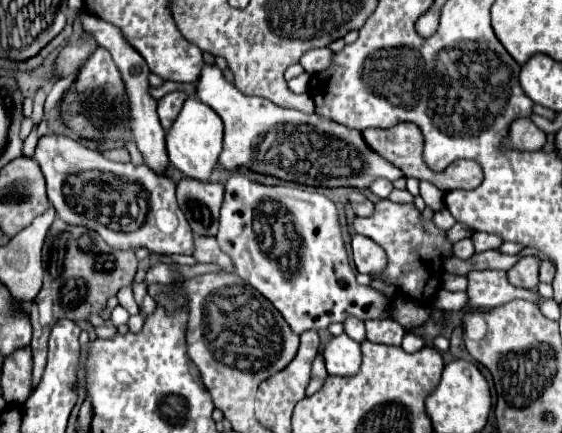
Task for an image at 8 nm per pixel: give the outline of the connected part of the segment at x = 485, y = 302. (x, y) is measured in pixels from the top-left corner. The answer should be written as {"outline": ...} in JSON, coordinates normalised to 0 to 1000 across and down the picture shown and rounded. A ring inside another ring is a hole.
{"outline":[[[838,626],[831,644],[827,714],[874,714],[913,691],[948,695],[948,672],[909,658],[899,626]]]}

